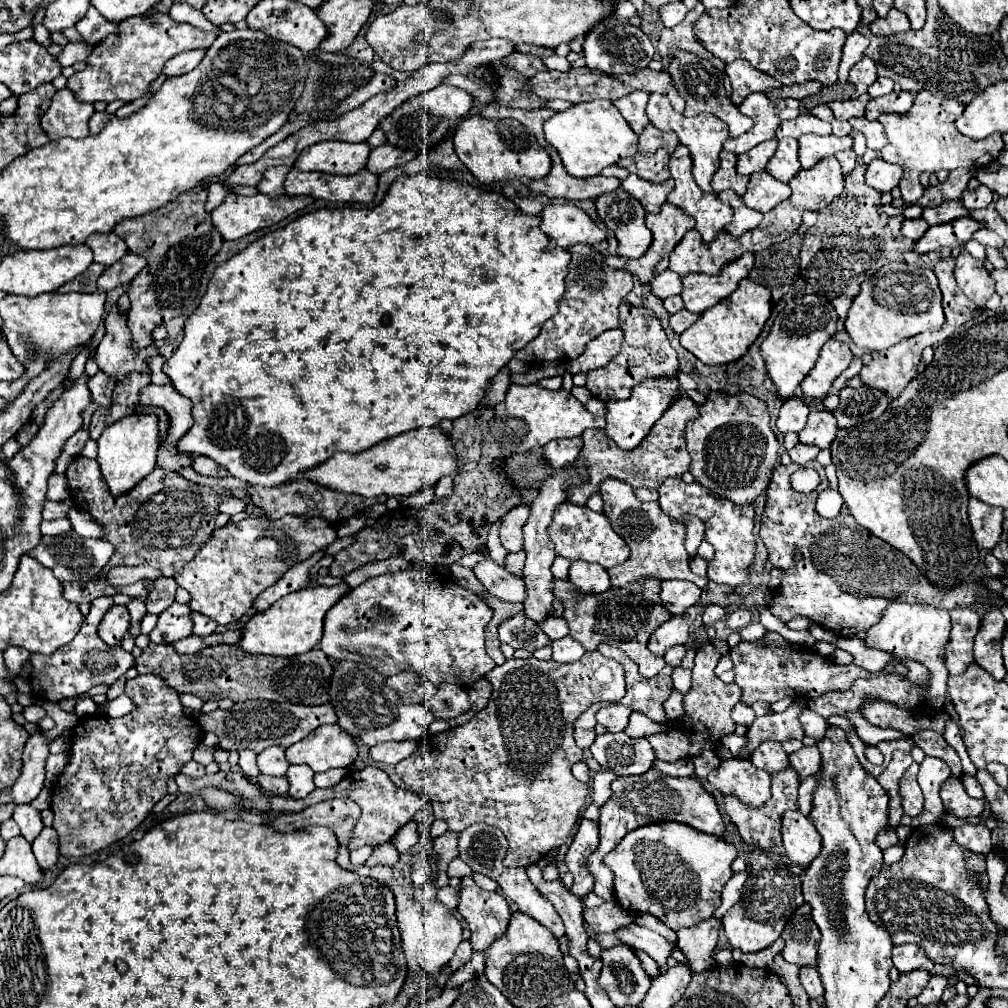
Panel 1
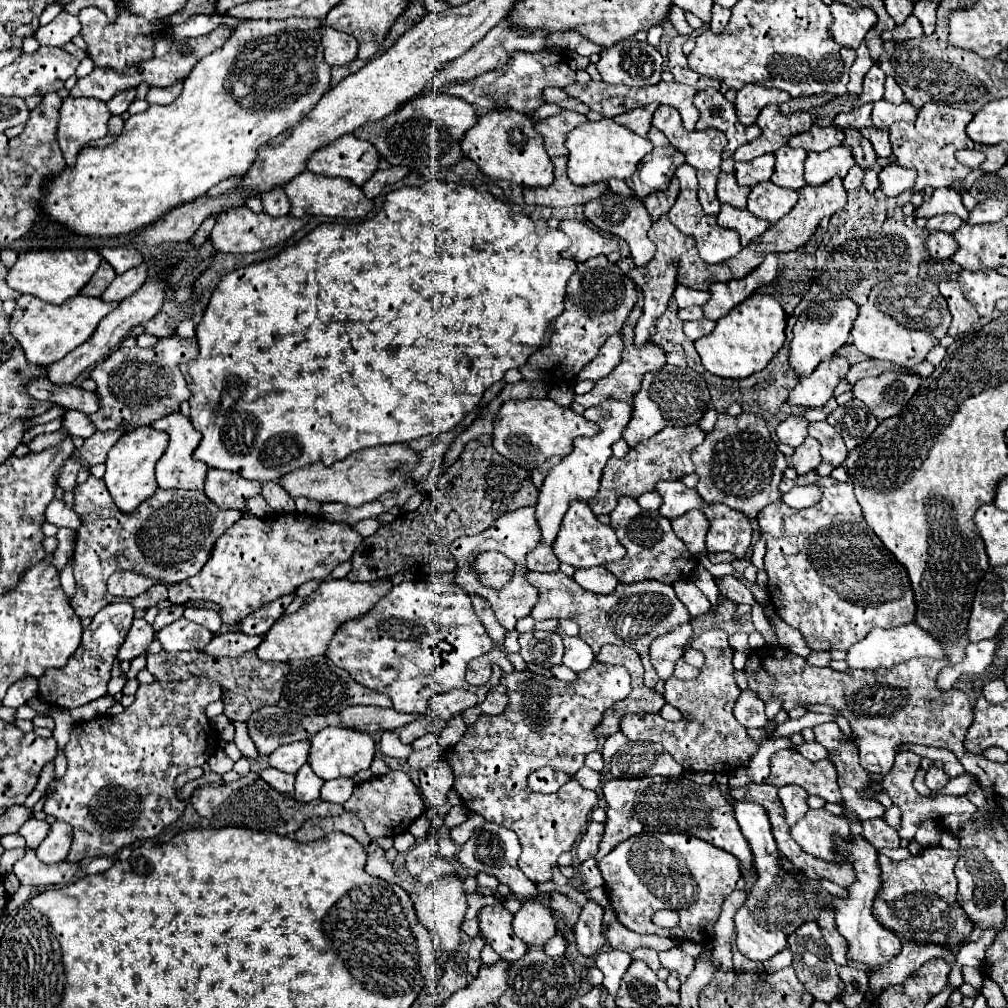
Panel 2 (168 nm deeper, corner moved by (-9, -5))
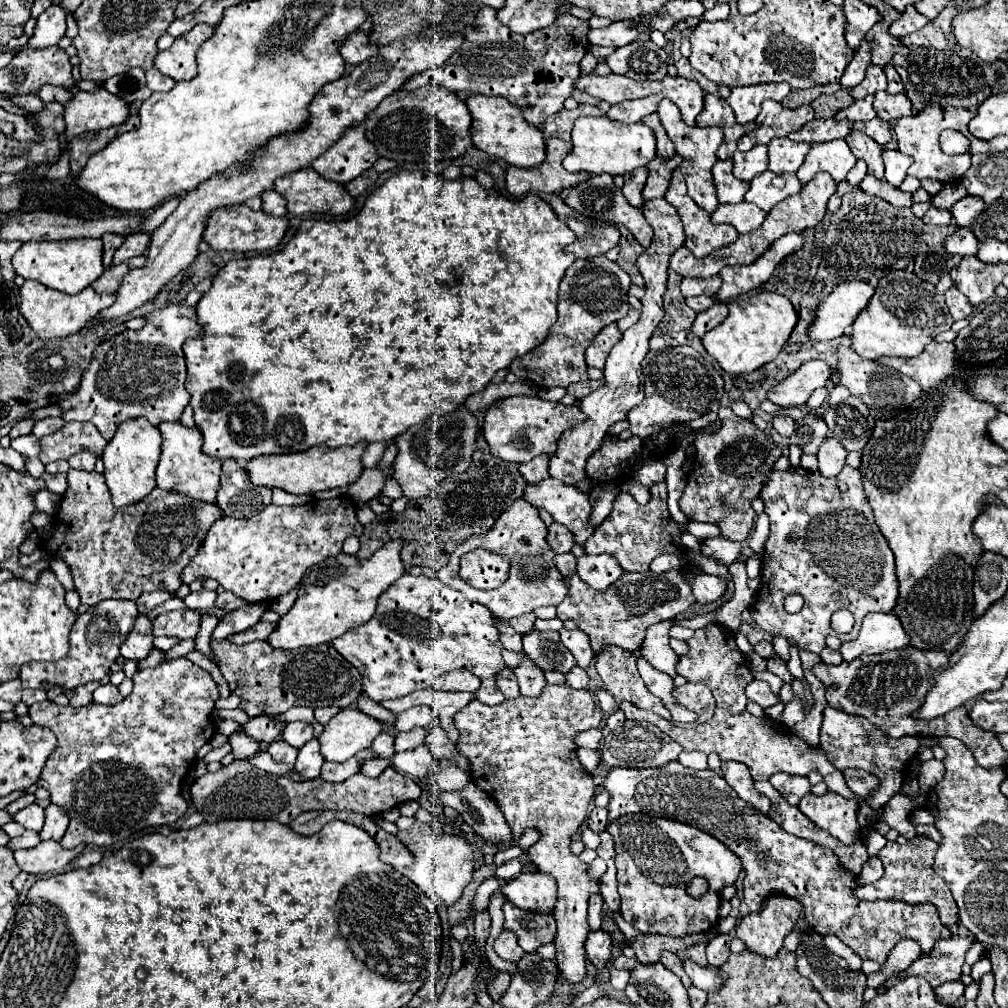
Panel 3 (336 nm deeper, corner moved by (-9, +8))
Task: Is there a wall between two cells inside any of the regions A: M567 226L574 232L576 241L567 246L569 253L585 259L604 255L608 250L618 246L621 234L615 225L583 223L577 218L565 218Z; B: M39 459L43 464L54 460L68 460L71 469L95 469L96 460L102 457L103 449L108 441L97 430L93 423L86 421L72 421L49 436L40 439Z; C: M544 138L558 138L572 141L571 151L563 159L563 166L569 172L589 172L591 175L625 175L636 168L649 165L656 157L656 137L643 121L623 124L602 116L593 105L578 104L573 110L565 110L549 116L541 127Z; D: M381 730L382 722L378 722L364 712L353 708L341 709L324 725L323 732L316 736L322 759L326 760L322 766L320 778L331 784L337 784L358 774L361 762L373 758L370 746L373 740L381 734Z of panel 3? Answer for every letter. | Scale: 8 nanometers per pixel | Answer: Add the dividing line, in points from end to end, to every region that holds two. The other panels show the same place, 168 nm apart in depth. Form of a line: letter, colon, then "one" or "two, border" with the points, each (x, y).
A: one
B: two, border (98, 456), (88, 448), (82, 448), (67, 459)
C: two, border (600, 115), (581, 115), (572, 124), (570, 129), (572, 140)
D: two, border (369, 749), (366, 748), (352, 758), (340, 763), (326, 761)

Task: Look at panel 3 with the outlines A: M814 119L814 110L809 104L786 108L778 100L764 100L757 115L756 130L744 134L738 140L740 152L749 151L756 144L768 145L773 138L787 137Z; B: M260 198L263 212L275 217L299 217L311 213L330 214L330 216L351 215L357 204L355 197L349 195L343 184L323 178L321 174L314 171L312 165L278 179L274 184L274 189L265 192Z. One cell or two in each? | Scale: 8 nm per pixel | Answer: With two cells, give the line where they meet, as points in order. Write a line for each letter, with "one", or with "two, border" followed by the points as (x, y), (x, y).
A: one
B: two, border (274, 188), (286, 201), (286, 210), (289, 215)

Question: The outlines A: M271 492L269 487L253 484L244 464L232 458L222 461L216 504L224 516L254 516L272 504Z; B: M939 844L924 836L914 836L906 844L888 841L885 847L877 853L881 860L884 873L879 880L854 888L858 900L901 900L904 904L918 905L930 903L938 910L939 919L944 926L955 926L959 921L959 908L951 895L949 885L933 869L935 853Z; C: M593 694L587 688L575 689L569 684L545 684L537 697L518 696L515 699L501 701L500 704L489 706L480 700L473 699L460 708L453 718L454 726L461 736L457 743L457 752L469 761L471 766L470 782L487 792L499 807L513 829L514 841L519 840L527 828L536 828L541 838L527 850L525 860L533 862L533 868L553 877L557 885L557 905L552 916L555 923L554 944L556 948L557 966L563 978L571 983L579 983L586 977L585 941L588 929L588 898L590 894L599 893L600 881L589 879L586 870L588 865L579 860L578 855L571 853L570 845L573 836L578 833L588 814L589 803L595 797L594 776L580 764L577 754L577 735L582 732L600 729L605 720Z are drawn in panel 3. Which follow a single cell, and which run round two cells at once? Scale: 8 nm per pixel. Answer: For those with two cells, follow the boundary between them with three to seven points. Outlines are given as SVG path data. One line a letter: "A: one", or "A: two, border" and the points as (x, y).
A: one
B: one
C: one

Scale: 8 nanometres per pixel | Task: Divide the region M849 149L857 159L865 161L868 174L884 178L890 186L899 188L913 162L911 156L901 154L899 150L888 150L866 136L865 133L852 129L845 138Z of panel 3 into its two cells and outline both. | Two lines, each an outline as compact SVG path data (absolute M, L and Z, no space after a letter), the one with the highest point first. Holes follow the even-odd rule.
M852 129L845 138L849 149L857 159L865 161L868 174L876 178L884 178L884 163L881 158L883 147L866 136L865 133Z
M883 149L881 158L884 163L884 179L890 186L899 188L905 177L908 176L908 169L913 162L911 156L901 154L899 150Z

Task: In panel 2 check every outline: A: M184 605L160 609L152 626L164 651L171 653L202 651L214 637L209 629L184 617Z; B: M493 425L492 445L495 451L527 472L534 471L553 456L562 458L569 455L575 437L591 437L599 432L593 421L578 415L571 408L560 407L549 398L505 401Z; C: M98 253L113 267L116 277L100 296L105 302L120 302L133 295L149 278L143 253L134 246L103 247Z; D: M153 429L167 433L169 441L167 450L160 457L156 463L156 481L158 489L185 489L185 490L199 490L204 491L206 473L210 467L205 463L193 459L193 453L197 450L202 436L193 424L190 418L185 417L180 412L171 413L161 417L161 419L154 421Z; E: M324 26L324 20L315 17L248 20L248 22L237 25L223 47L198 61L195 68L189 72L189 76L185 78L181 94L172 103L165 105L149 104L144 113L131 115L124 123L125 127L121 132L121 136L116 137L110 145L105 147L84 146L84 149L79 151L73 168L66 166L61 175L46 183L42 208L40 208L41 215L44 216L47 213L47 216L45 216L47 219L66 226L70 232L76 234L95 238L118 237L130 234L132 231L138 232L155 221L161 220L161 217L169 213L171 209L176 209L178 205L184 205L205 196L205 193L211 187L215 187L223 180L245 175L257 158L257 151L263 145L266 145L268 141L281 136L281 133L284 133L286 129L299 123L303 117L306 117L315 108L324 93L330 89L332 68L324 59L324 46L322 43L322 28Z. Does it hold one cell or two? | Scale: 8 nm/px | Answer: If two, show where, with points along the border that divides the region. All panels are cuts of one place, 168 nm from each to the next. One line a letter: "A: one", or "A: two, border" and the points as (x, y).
A: two, border (183, 616), (181, 615), (156, 632)
B: one
C: two, border (143, 263), (141, 262), (116, 275)
D: one
E: one

